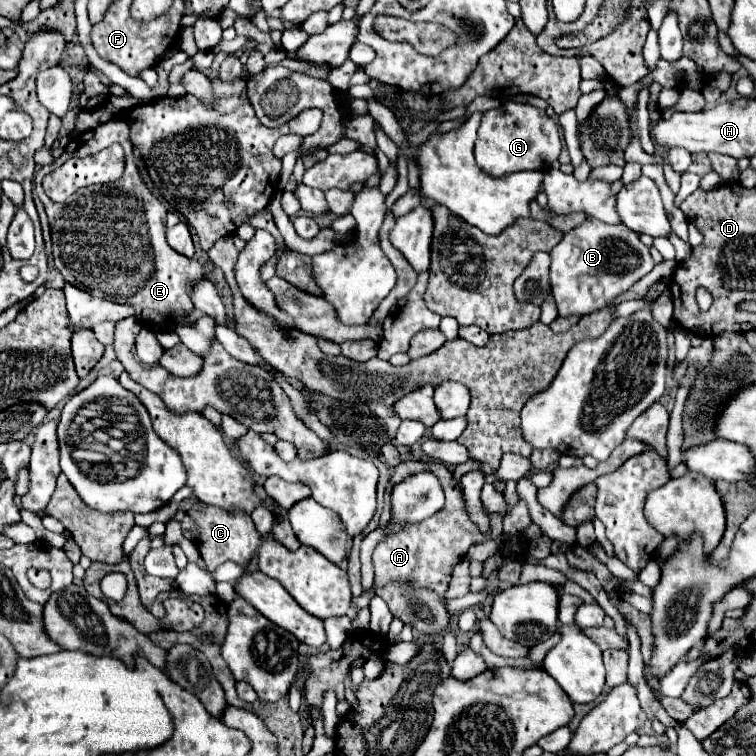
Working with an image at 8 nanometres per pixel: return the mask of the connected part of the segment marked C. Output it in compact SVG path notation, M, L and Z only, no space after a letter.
M197 502L197 508L189 510L187 514L197 524L197 530L199 530L197 544L199 544L201 558L205 560L209 572L213 572L217 566L221 566L227 560L245 564L249 570L249 564L251 564L257 548L261 546L261 536L247 512L239 512L239 510L231 512L231 510L223 510L219 506L205 506L205 502Z

